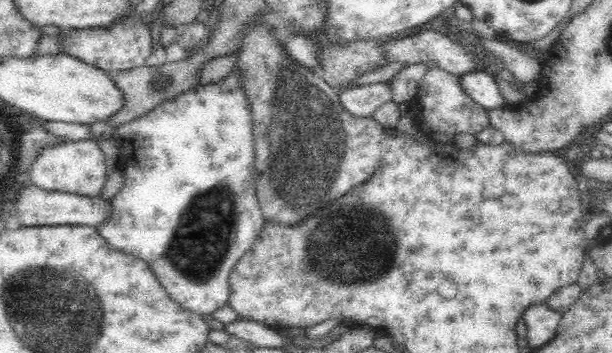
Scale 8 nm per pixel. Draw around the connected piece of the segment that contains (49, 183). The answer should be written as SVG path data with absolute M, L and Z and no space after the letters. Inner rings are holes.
M92 139L67 141L48 149L43 149L31 167L29 179L42 189L78 193L90 197L100 196L108 179L106 157L98 143Z

